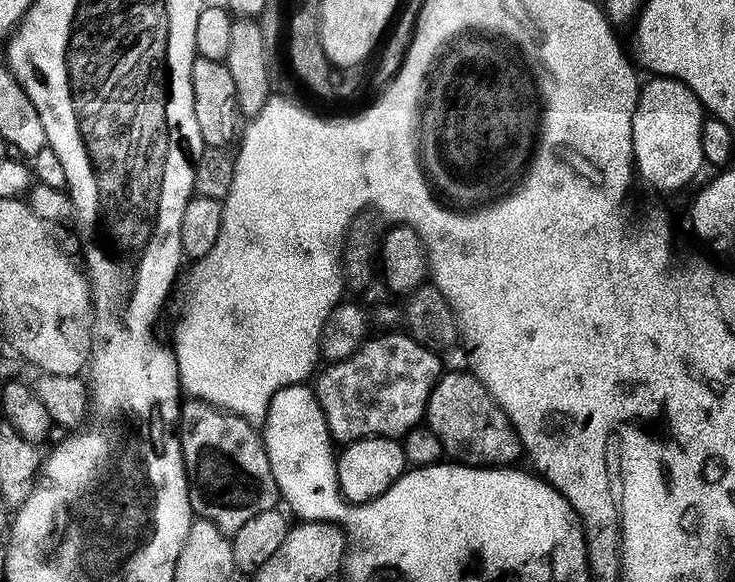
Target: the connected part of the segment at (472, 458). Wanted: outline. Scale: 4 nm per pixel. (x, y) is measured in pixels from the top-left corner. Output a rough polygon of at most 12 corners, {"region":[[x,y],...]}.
{"region":[[468,370],[445,371],[426,427],[457,464],[512,466],[520,435]]}

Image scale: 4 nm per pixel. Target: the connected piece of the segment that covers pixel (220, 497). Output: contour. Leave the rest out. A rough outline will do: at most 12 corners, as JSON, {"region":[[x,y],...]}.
{"region":[[188,398],[190,506],[225,534],[277,507],[257,425]]}

